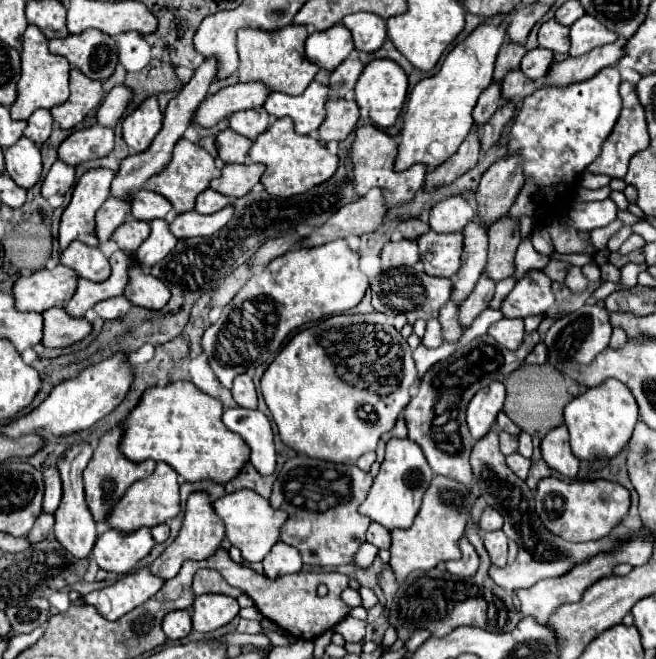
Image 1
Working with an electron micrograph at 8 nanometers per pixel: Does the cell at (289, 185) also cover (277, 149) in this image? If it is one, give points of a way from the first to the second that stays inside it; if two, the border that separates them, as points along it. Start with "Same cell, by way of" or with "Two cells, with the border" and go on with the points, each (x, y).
Same cell, by way of (290, 182), (285, 164)

